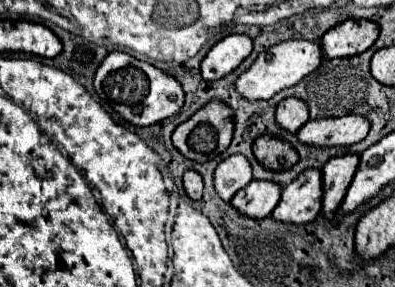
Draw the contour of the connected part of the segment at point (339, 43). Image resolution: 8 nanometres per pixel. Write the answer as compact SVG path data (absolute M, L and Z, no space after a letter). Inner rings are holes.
M347 19L333 29L329 29L323 39L323 55L333 57L351 57L369 49L379 35L379 25L369 19Z

